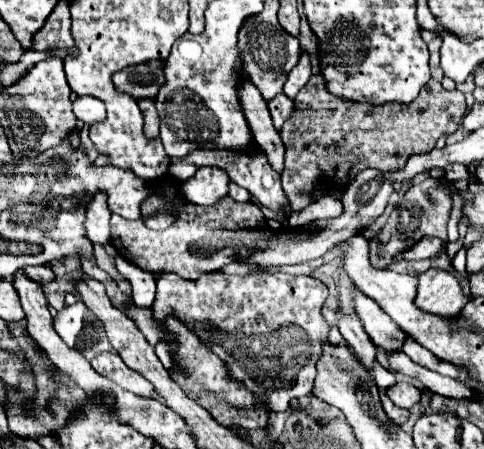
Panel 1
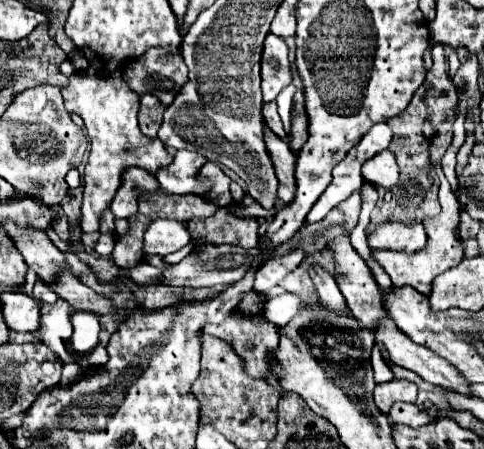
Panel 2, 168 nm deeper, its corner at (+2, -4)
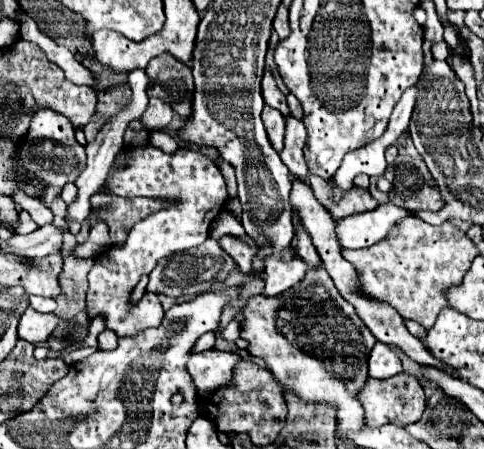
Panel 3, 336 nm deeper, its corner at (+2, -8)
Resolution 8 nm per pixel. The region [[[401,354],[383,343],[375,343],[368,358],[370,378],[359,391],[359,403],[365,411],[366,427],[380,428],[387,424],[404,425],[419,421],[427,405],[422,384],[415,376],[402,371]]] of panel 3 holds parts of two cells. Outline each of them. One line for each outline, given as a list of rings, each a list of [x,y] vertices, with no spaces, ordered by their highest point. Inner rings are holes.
[[[375,343],[368,358],[369,376],[375,379],[391,378],[400,374],[401,354],[383,343]]]
[[[401,371],[386,379],[368,378],[367,384],[359,391],[359,403],[365,411],[366,427],[380,428],[387,424],[404,425],[419,421],[427,405],[422,384],[415,376]]]

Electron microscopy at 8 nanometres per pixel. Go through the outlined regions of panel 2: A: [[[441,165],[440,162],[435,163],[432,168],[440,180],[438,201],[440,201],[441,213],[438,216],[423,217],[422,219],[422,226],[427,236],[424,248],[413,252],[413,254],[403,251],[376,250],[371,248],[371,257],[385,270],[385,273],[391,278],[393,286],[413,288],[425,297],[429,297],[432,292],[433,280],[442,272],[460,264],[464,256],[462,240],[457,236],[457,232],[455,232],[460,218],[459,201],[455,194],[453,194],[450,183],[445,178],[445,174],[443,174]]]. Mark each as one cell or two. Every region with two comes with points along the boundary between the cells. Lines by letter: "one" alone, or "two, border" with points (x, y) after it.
A: one

